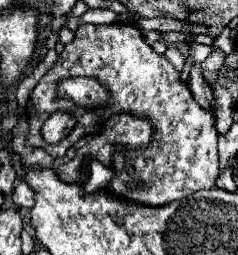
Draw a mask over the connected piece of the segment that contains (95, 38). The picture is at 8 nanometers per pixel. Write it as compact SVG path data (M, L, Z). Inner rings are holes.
M118 22L108 26L78 26L74 40L64 46L64 52L58 56L56 64L30 94L30 100L26 104L26 116L30 124L26 144L32 148L42 148L50 156L60 158L80 138L100 132L100 128L120 112L130 112L138 118L150 118L154 136L150 144L140 150L122 148L114 152L110 168L114 170L114 174L132 170L134 184L118 184L118 192L112 192L112 196L128 200L130 204L148 204L152 208L158 208L186 198L198 190L214 188L214 182L218 178L218 134L214 128L214 116L192 98L188 86L180 82L180 72L176 72L164 56L156 54L152 46L148 46L142 32L134 24ZM74 76L96 78L110 92L110 100L98 108L78 108L78 104L60 98L56 90L58 82ZM56 110L70 110L78 118L78 124L66 140L58 144L46 144L48 148L42 148L40 128L44 120Z

